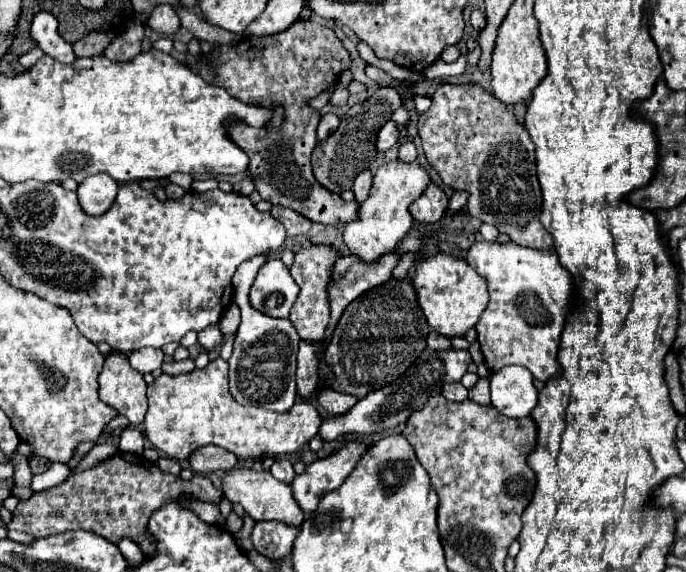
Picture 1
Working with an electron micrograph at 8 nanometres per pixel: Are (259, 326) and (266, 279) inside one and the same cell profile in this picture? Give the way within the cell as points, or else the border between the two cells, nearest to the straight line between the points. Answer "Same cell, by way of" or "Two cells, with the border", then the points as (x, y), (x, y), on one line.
Two cells, with the border (268, 260), (261, 266), (255, 281), (250, 285), (250, 303), (260, 313), (267, 314), (268, 317), (280, 318)

